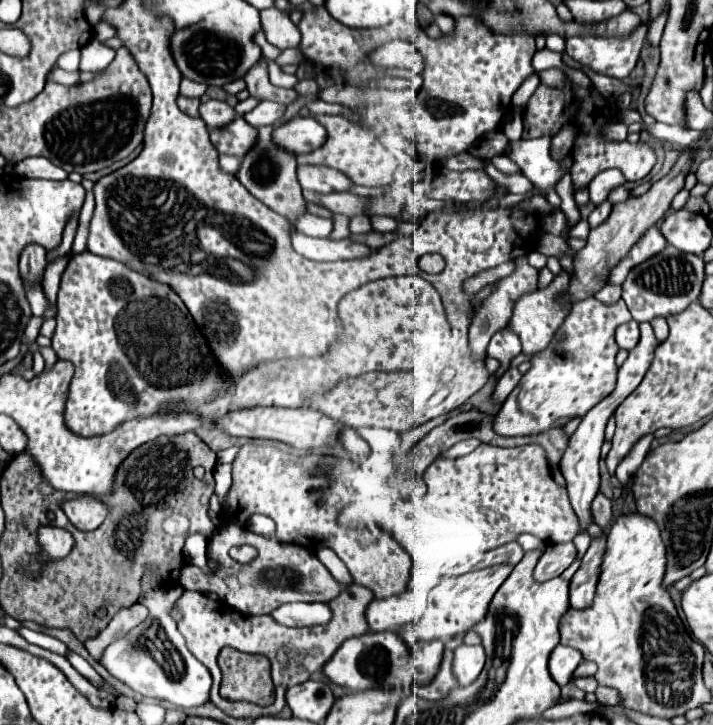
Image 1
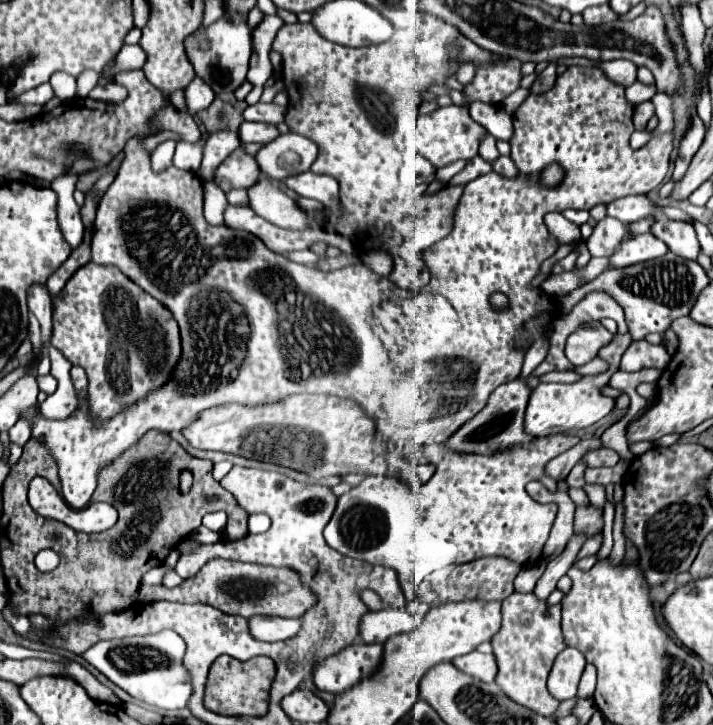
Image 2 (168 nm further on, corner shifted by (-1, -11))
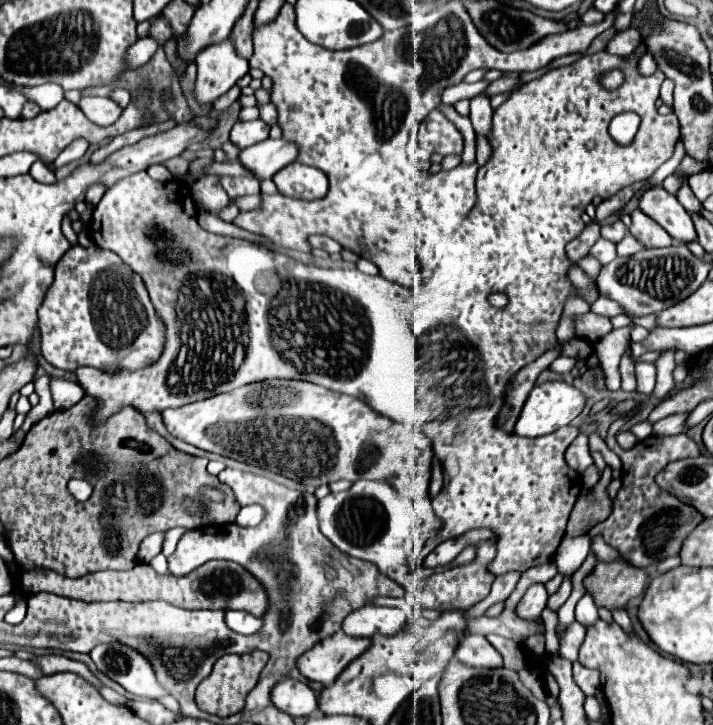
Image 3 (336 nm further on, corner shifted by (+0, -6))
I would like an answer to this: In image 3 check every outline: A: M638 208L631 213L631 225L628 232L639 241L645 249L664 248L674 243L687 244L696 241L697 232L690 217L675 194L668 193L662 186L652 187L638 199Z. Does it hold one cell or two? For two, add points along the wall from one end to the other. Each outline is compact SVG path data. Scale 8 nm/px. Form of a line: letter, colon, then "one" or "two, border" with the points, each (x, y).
A: two, border (637, 208), (657, 222), (674, 242)

